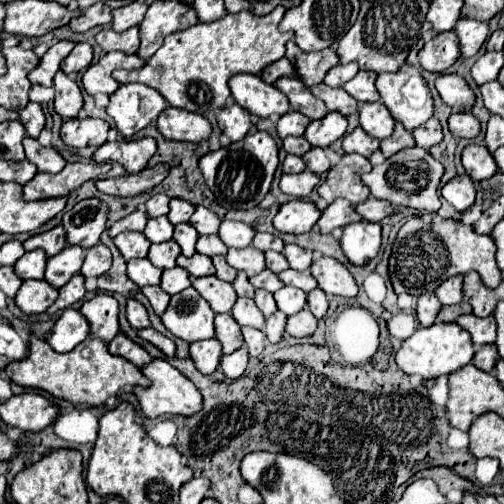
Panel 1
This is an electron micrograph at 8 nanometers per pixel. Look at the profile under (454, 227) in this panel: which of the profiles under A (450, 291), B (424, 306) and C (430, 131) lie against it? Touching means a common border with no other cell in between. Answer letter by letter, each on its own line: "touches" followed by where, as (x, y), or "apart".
A: touches (447, 279)
B: touches (426, 292)
C: apart

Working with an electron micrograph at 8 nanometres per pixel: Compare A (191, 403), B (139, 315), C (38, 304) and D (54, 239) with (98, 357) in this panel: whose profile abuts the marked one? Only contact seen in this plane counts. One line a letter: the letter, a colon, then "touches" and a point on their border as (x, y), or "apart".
A: touches (145, 377)
B: apart
C: apart
D: apart

